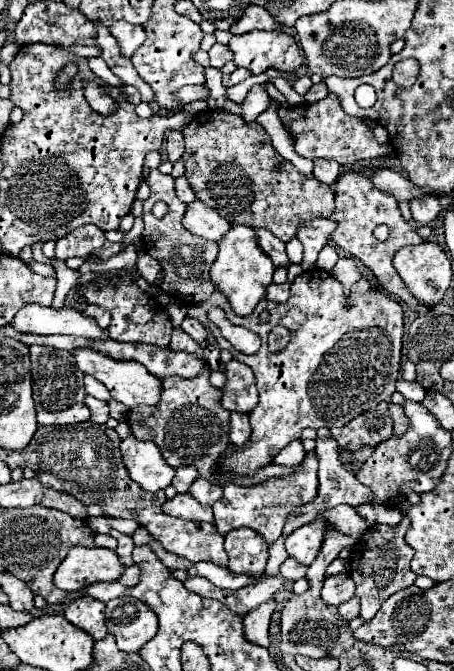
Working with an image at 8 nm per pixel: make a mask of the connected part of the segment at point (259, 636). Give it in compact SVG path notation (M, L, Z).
M271 598L243 618L245 638L249 642L257 644L257 640L259 640L261 646L269 646L269 632L267 630L269 630L269 620L275 610L275 604L277 604L277 598Z

